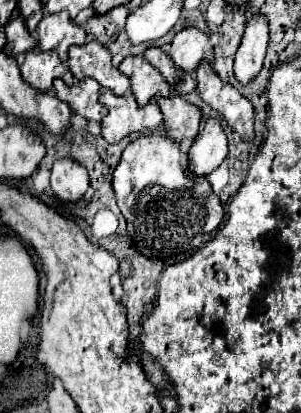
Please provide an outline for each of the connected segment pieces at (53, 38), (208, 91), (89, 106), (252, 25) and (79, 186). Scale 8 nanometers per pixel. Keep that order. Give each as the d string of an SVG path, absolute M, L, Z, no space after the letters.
M67 13L45 15L39 21L35 33L37 33L37 49L57 51L63 63L67 63L67 51L71 45L85 43L85 31L79 25L75 25Z
M207 61L197 67L197 91L233 133L239 133L243 141L253 139L253 105L229 83L223 83Z
M61 79L53 81L55 95L65 101L73 113L85 117L87 121L101 121L107 115L107 109L99 103L99 85L93 79L77 81L67 87Z
M259 13L255 17L247 19L243 41L237 49L233 71L241 85L249 85L263 67L263 57L269 41L269 29L267 19Z
M61 159L51 169L51 189L65 203L77 203L89 189L89 175L73 159Z

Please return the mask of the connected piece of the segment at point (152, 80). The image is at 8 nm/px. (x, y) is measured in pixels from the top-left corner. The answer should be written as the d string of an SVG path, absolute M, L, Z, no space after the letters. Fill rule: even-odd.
M129 55L117 69L121 69L121 73L131 79L131 91L141 107L145 107L155 95L169 97L167 81L157 75L157 69L153 69L153 65L149 65L143 57Z

